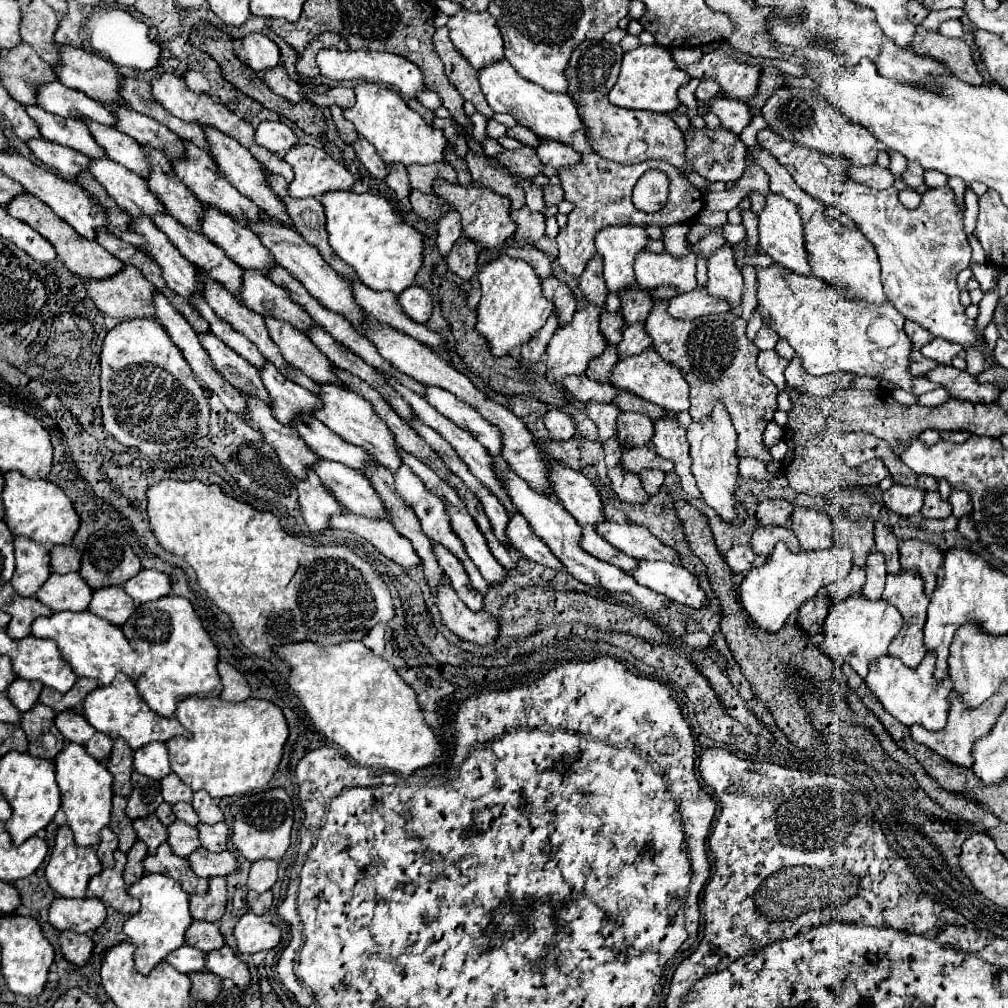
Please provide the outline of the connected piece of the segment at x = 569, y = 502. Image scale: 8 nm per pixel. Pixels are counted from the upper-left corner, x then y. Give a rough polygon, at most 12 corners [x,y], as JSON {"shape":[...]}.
{"shape":[[551,461],[555,497],[581,525],[607,517],[597,487]]}

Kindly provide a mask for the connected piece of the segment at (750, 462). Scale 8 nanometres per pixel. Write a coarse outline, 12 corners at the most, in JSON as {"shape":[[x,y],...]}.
{"shape":[[739,457],[741,477],[769,481],[765,463],[751,457]]}

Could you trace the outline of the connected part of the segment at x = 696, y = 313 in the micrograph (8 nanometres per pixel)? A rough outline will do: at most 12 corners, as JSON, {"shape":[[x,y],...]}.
{"shape":[[707,287],[669,301],[669,315],[695,319],[711,313],[731,311],[725,299],[713,299]]}

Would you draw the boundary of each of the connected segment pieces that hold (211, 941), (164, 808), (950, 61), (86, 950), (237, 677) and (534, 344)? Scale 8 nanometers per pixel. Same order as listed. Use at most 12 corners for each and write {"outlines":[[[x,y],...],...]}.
{"outlines":[[[197,923],[187,943],[211,953],[225,945],[217,923]],[[161,803],[157,817],[167,827],[177,819],[169,803]],[[917,27],[913,51],[939,59],[969,85],[983,79],[963,39]],[[61,933],[61,951],[73,965],[93,955],[89,935]],[[219,663],[221,699],[251,697],[247,679],[229,663]],[[557,311],[535,333],[531,341],[521,345],[525,361],[543,357],[553,331],[559,327]]]}

